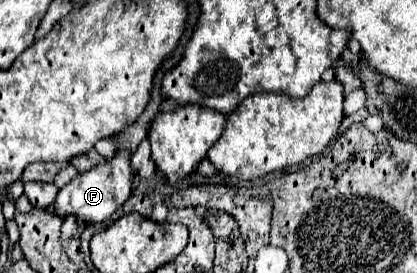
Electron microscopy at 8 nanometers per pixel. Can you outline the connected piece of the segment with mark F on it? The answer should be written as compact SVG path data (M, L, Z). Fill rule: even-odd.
M128 149L116 151L116 155L96 167L92 167L86 173L80 173L74 177L64 189L60 189L54 209L58 215L76 215L78 219L84 219L88 225L90 223L102 223L106 221L118 207L126 203L126 199L132 195L132 181L134 181L134 171L130 163L132 153Z

